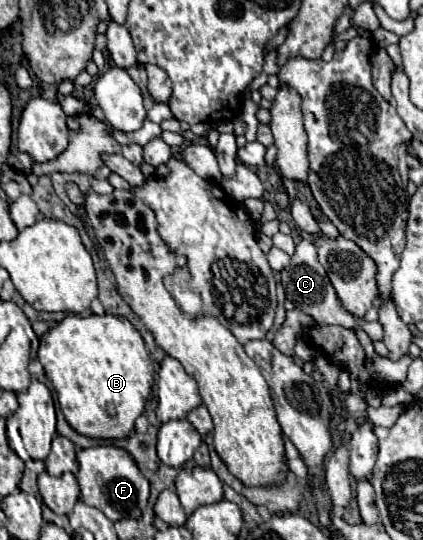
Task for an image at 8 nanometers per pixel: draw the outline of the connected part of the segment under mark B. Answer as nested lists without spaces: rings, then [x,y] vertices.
[[[69,314],[55,328],[41,336],[37,359],[43,364],[45,374],[57,392],[57,400],[65,414],[65,420],[71,424],[73,430],[83,436],[103,440],[125,438],[129,432],[133,432],[135,420],[141,416],[147,396],[151,394],[155,370],[141,334],[133,328],[127,318],[119,318],[113,314]]]

